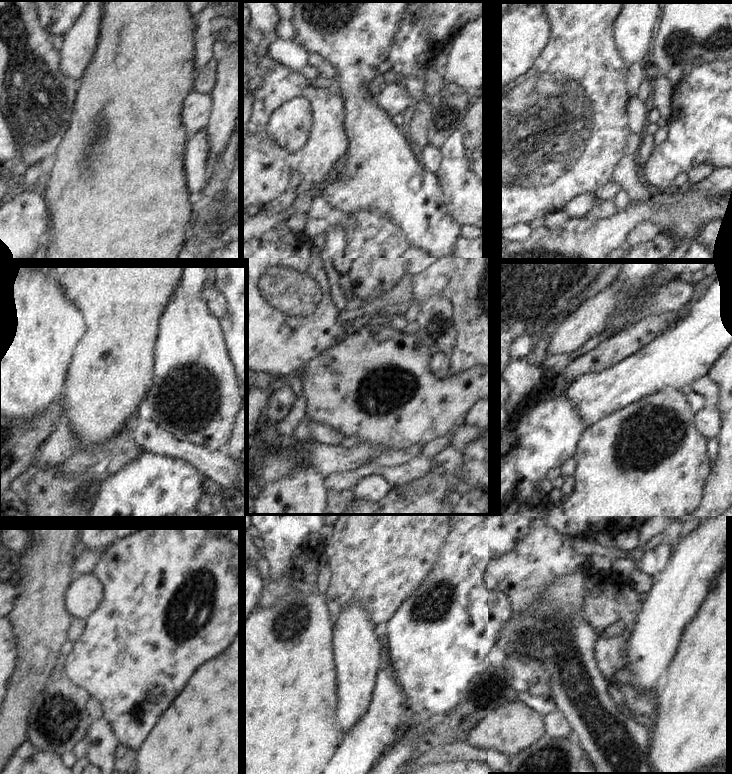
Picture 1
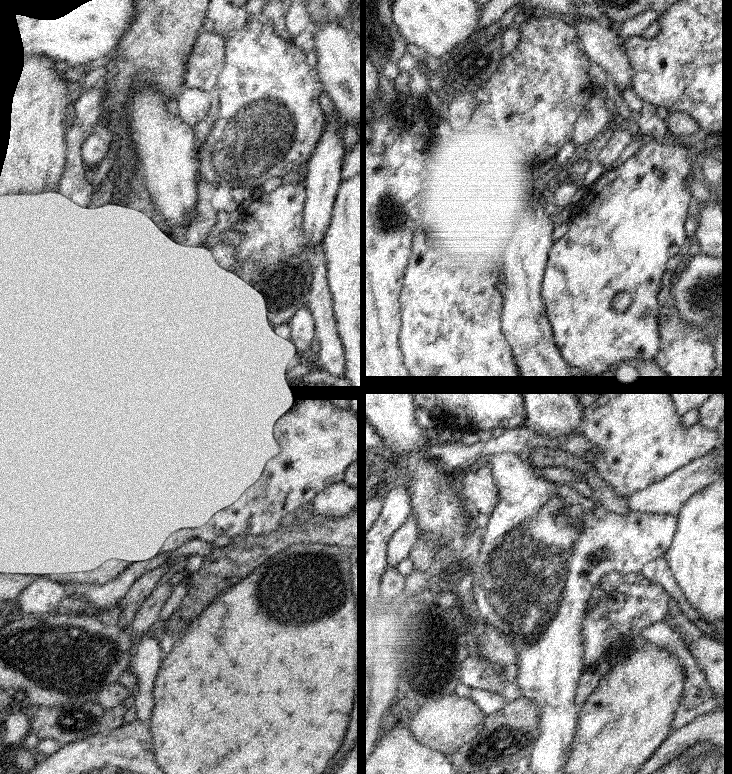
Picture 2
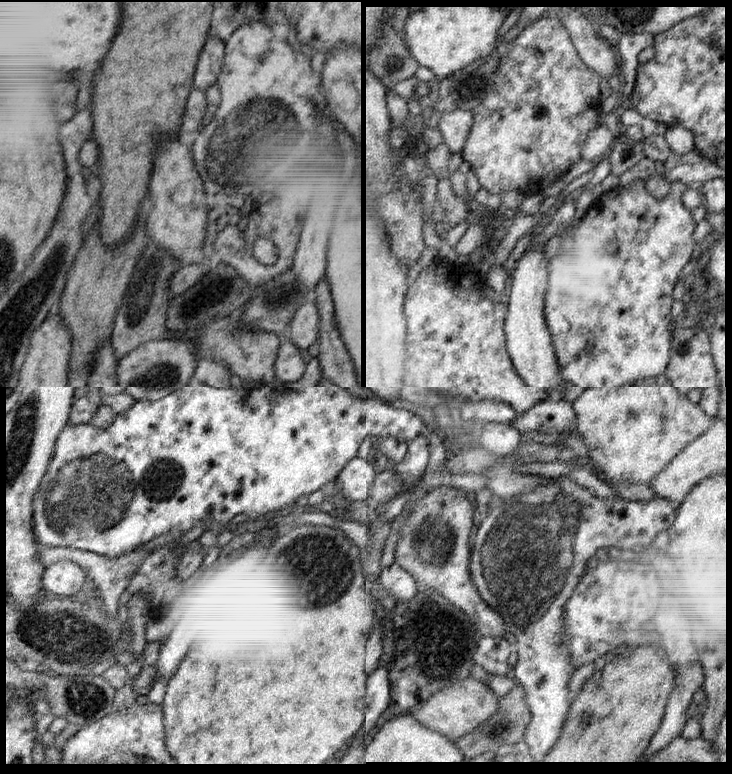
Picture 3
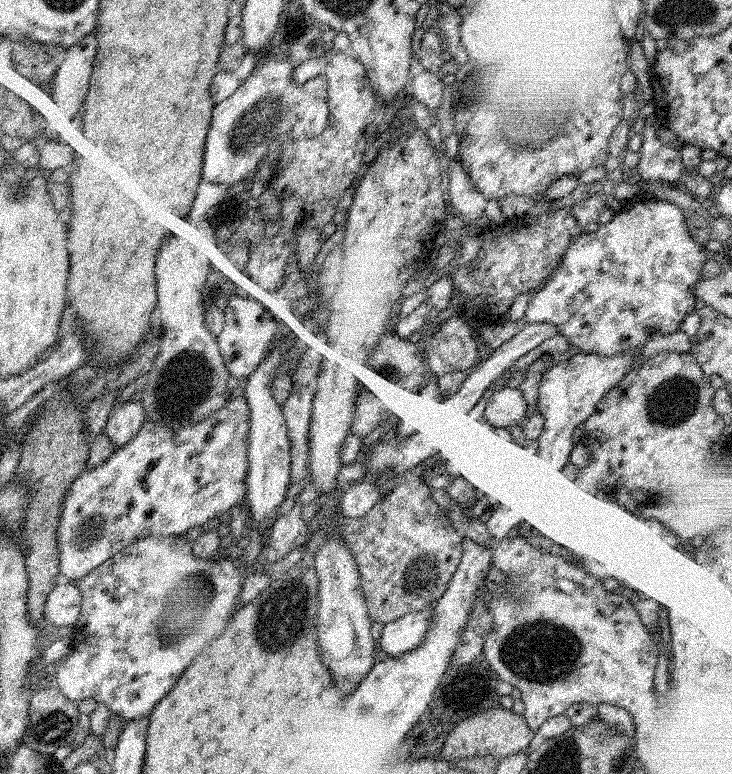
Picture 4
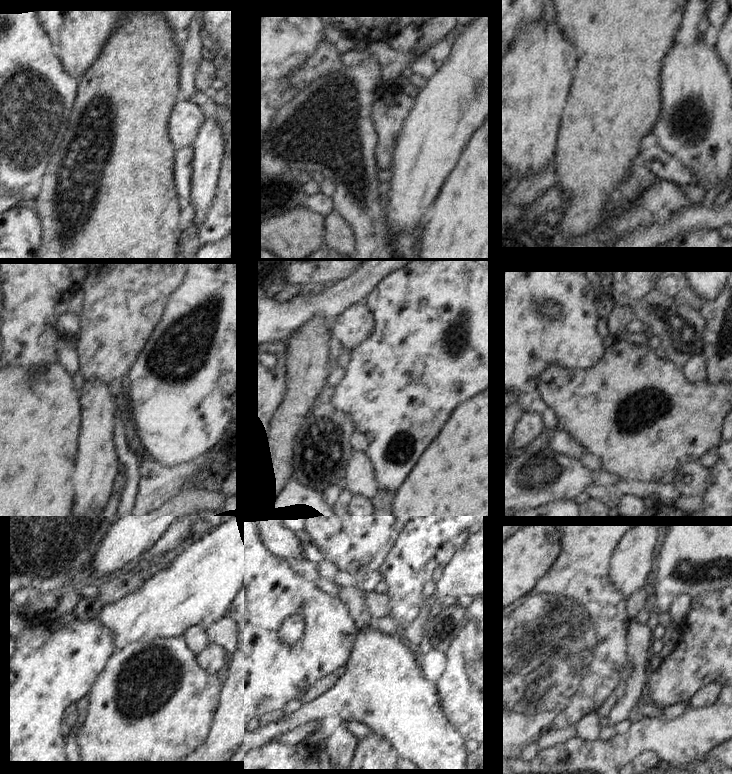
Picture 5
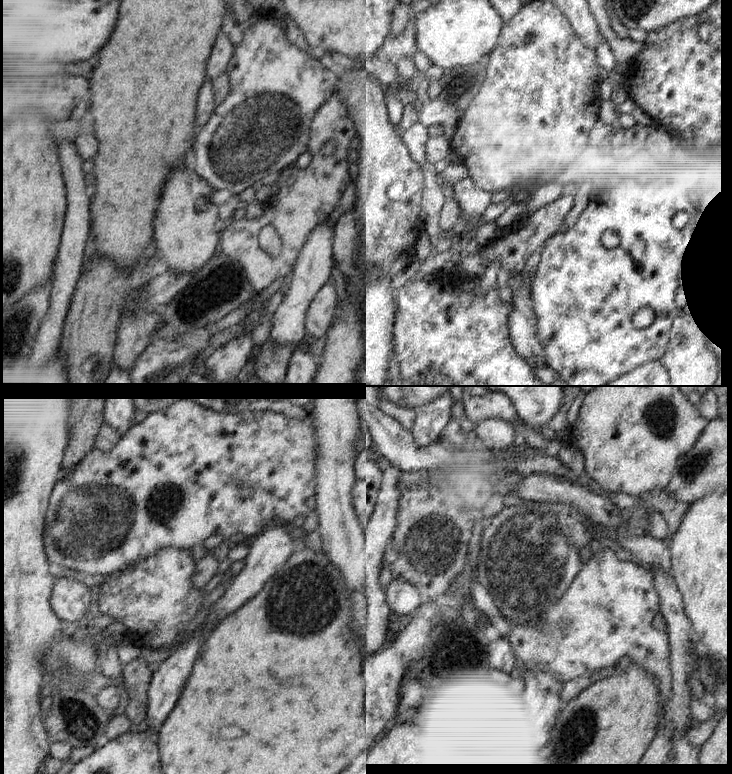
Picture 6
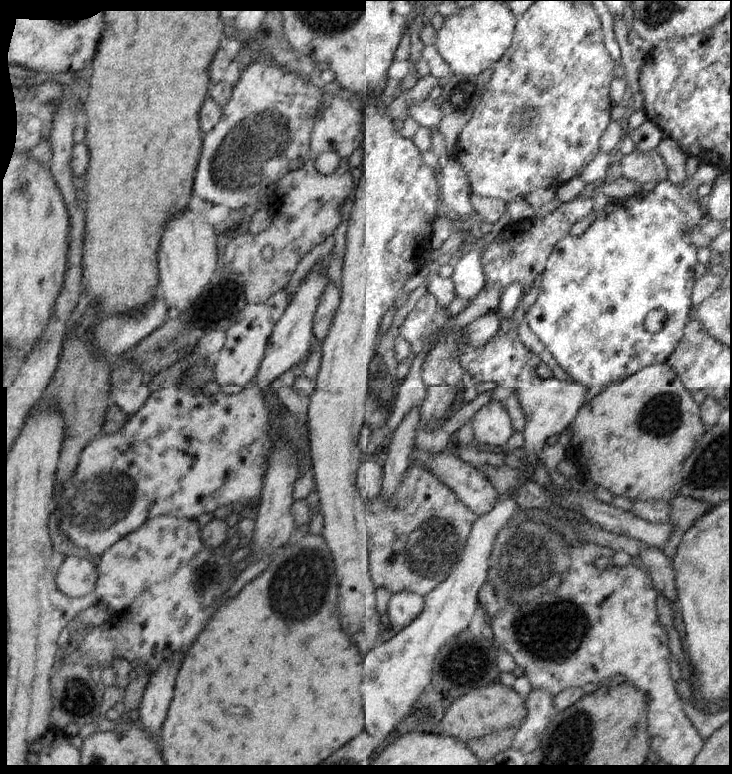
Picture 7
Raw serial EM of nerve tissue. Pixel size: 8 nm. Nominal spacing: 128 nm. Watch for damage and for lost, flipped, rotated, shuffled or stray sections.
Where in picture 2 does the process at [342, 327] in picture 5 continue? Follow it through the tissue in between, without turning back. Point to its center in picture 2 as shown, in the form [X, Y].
[41, 598]

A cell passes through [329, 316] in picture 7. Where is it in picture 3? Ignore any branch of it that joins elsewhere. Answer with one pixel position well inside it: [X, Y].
[305, 325]

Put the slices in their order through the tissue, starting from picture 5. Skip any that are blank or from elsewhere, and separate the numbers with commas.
5, 1, 4, 7, 6, 3, 2

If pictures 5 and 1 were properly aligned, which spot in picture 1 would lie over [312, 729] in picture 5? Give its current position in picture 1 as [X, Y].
[311, 222]

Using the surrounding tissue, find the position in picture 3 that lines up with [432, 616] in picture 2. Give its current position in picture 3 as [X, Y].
[434, 598]

